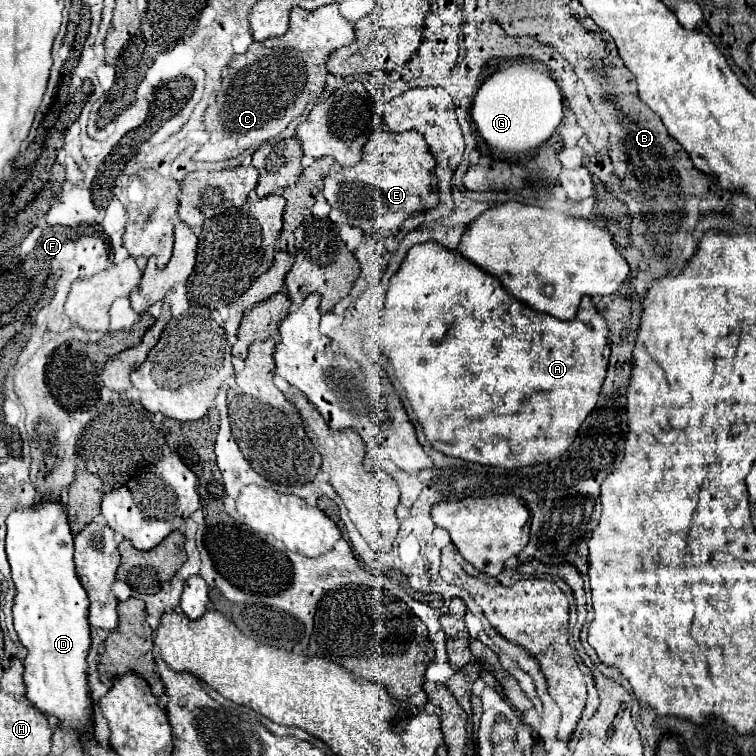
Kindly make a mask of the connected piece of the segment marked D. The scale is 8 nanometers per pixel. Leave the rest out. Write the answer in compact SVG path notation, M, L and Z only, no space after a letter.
M44 498L42 502L34 504L32 508L18 508L14 510L8 520L6 520L6 526L8 526L8 534L6 534L6 554L8 554L8 562L10 562L10 568L12 568L12 580L14 580L14 586L16 586L16 596L14 596L14 608L12 608L12 614L14 614L14 628L18 632L18 638L22 642L22 646L28 648L28 656L24 658L24 682L26 682L26 696L28 700L38 708L42 710L44 714L48 716L56 716L58 722L64 726L64 728L74 728L78 734L86 732L88 728L92 728L92 702L88 698L88 684L86 684L86 656L88 656L88 648L90 648L90 626L88 626L88 598L86 598L86 590L82 588L76 572L74 572L74 560L72 560L72 554L74 554L74 544L72 544L72 532L70 532L70 526L68 526L68 514L66 514L66 506L56 500L56 498Z

